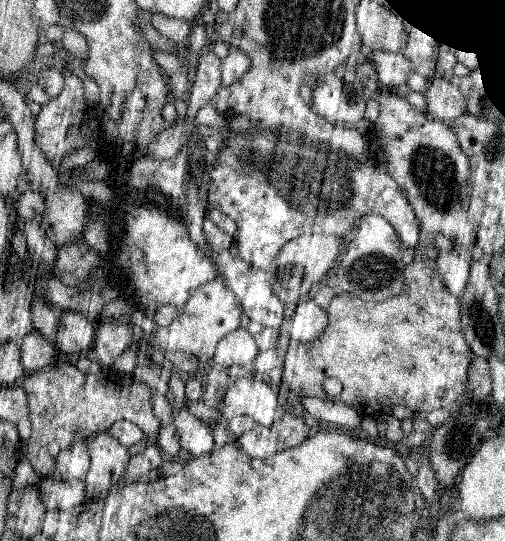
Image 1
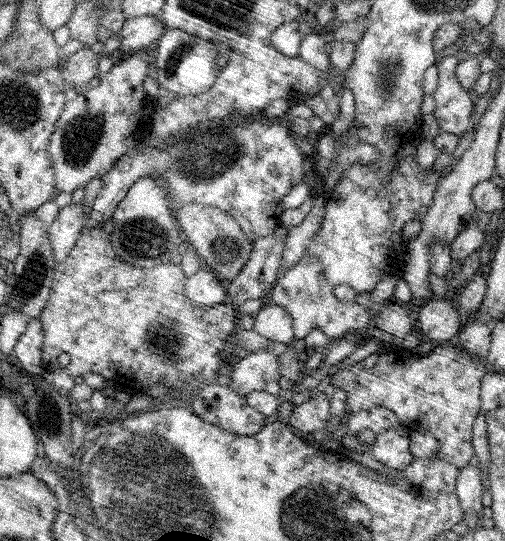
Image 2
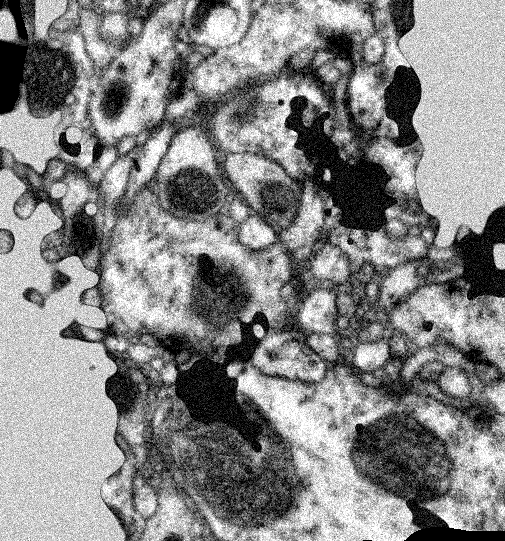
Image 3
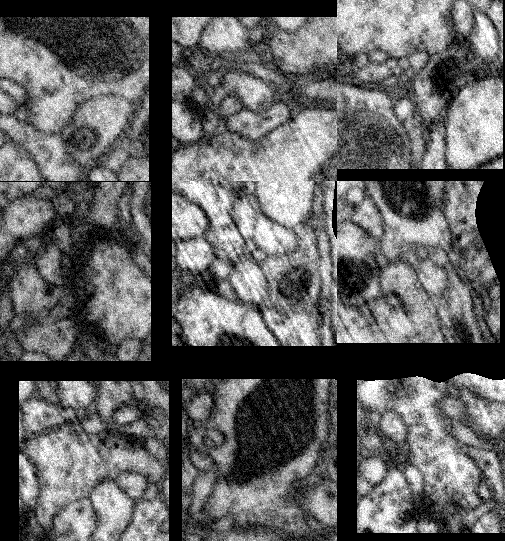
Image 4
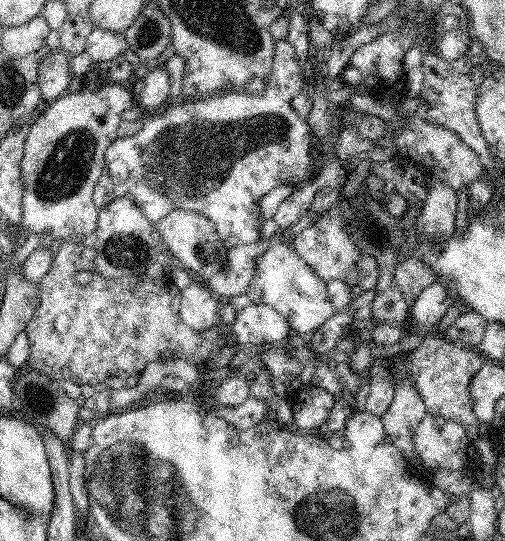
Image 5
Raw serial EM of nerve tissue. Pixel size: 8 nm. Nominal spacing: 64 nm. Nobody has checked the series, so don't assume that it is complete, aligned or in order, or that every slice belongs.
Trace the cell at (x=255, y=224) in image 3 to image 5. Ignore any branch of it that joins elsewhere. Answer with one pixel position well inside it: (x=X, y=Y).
(x=198, y=306)

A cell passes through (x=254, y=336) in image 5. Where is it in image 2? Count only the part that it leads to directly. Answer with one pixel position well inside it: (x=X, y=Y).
(x=272, y=323)

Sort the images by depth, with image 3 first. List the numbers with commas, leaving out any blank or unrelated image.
3, 2, 1, 4, 5

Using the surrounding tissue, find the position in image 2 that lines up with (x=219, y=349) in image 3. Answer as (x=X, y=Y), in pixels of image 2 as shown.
(x=161, y=395)

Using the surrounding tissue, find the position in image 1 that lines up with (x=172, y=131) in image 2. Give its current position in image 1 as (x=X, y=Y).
(x=342, y=159)

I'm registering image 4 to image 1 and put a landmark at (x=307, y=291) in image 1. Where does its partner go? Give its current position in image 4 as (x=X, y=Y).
(x=93, y=151)

